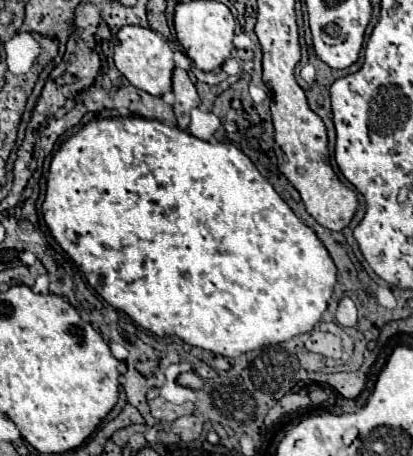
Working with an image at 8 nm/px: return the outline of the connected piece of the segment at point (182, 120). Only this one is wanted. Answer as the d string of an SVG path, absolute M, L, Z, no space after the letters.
M174 69L174 75L172 75L172 93L176 97L174 115L178 119L178 127L182 131L186 131L186 127L190 123L190 111L194 107L198 107L200 97L198 97L194 83L190 81L190 77L188 77L188 73L184 69Z

